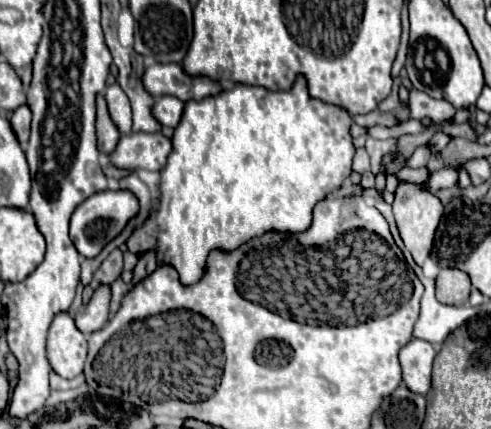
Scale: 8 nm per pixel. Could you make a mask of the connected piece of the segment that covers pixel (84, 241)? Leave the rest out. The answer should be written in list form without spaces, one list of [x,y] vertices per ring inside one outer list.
[[[123,190],[97,192],[75,208],[69,222],[69,238],[81,256],[95,258],[101,252],[101,248],[109,244],[125,228],[129,218],[133,218],[137,212],[139,212],[139,202],[135,200],[135,196],[131,196],[131,192]]]

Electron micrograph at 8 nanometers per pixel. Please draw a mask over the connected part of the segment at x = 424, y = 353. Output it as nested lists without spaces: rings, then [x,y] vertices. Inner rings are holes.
[[[413,338],[399,352],[399,362],[403,368],[403,382],[415,394],[427,394],[431,386],[431,366],[435,350],[429,342]]]

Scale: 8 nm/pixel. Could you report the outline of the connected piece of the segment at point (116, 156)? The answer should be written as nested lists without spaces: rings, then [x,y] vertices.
[[[133,132],[129,136],[121,136],[117,148],[109,154],[113,166],[121,170],[163,170],[167,156],[171,152],[171,140],[161,132]]]

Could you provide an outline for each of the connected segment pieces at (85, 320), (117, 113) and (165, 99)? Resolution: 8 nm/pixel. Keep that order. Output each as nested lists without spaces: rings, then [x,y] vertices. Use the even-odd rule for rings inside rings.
[[[99,284],[89,304],[83,308],[83,312],[75,316],[75,324],[83,334],[91,334],[105,326],[109,318],[109,300],[111,300],[111,286]]]
[[[113,84],[107,88],[105,98],[107,98],[111,120],[115,122],[121,134],[129,134],[131,132],[131,106],[129,106],[127,94],[119,88],[119,84]]]
[[[161,96],[161,98],[155,100],[151,114],[163,126],[175,128],[175,124],[179,124],[181,114],[183,114],[183,102],[179,98],[175,98],[175,96]]]

